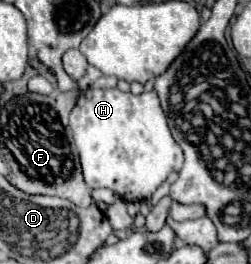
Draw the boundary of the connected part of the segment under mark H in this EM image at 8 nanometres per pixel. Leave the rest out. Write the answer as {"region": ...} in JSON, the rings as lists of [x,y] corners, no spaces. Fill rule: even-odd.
{"region":[[[87,88],[79,94],[77,104],[71,110],[71,130],[75,146],[79,150],[85,182],[91,188],[109,188],[123,200],[143,200],[151,196],[171,172],[177,172],[183,166],[183,150],[169,132],[167,118],[155,92],[143,92],[139,96],[133,96],[131,92],[119,92],[117,88]]]}

